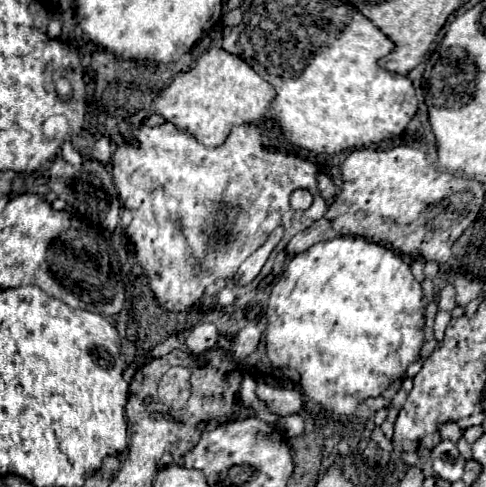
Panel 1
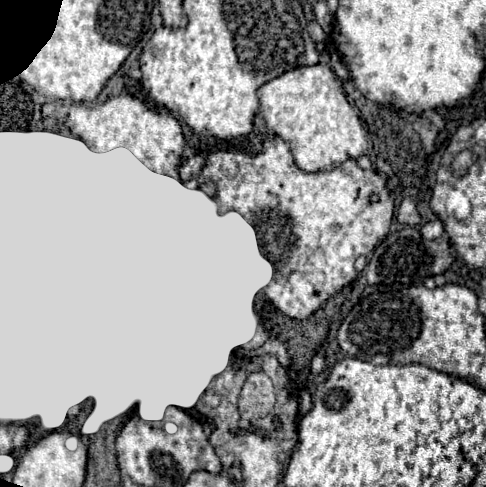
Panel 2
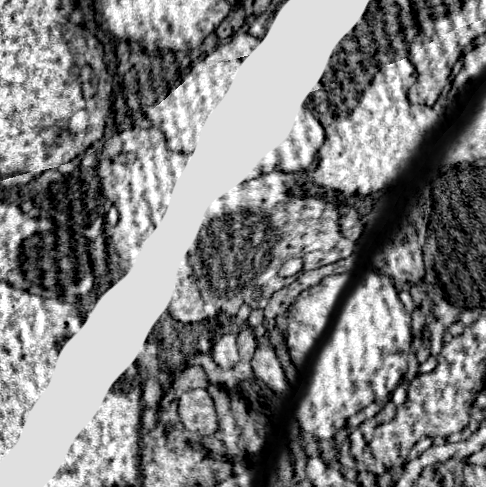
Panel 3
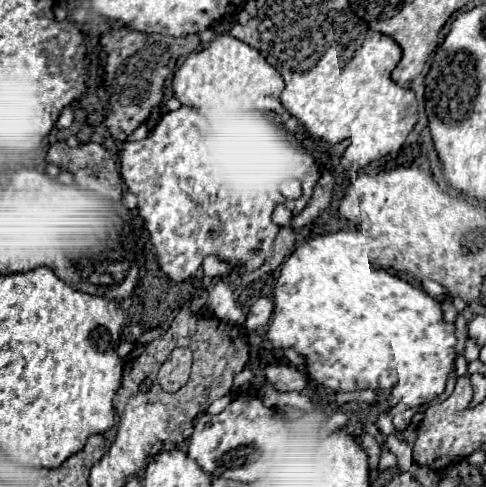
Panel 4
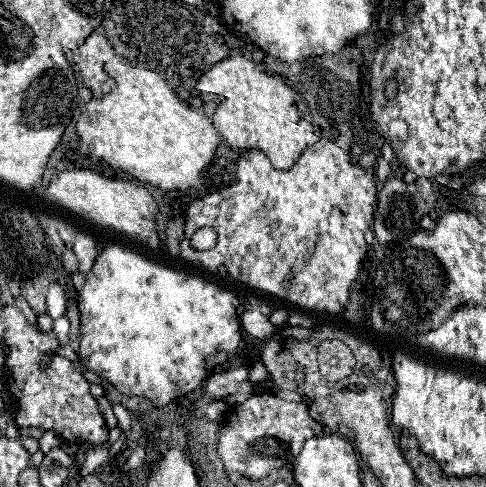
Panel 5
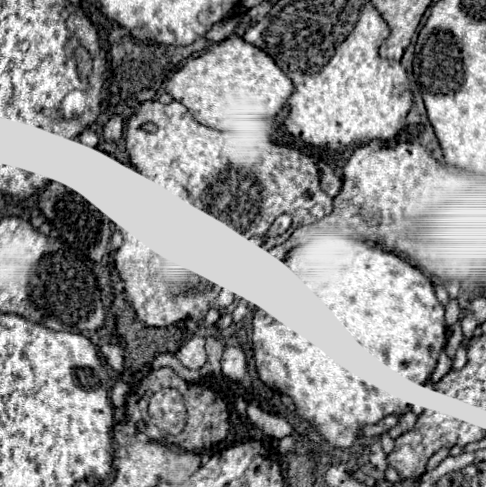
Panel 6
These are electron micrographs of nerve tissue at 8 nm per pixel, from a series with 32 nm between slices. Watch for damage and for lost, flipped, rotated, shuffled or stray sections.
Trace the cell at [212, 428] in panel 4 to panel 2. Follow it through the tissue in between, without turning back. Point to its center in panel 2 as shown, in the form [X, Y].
[160, 446]

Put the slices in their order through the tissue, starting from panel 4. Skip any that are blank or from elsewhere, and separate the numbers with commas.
4, 5, 1, 2, 6, 3

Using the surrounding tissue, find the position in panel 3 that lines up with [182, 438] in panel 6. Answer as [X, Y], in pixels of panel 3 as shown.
[212, 441]

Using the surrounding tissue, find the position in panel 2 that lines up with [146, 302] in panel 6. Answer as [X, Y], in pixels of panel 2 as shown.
[310, 300]

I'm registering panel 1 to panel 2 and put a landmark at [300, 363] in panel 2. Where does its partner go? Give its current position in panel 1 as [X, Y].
[147, 346]

